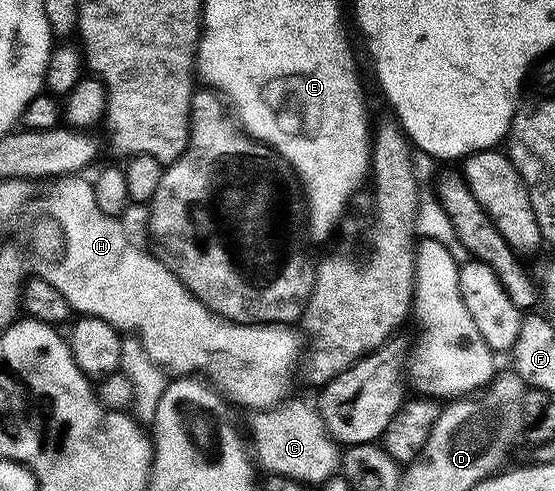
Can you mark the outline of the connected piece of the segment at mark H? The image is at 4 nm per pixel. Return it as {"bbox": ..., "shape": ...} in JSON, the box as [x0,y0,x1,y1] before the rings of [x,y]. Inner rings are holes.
{"bbox":[24,175,300,411],"shape":[[[64,175],[59,178],[49,193],[36,195],[32,198],[26,209],[28,218],[24,221],[24,237],[28,240],[28,249],[26,248],[27,256],[30,258],[30,269],[35,276],[46,279],[46,283],[50,283],[50,287],[54,287],[57,291],[62,291],[62,299],[66,299],[66,303],[77,314],[86,317],[97,317],[106,323],[110,323],[117,331],[125,331],[124,329],[133,329],[135,336],[140,342],[140,346],[146,351],[146,355],[155,365],[161,369],[172,373],[192,373],[188,375],[199,375],[201,378],[207,379],[221,394],[233,397],[240,405],[245,405],[248,411],[258,409],[273,409],[274,406],[280,404],[289,396],[288,393],[292,389],[292,368],[297,368],[298,358],[300,353],[300,337],[295,333],[295,328],[286,325],[240,325],[236,321],[228,321],[224,317],[219,317],[217,313],[212,313],[207,307],[202,304],[199,299],[184,286],[181,281],[175,277],[166,268],[164,262],[159,257],[148,253],[144,249],[139,249],[138,246],[132,245],[132,241],[128,238],[126,230],[120,226],[121,222],[115,217],[106,215],[102,211],[102,207],[98,207],[97,201],[94,199],[94,191],[92,190],[92,182],[84,175]]]}

